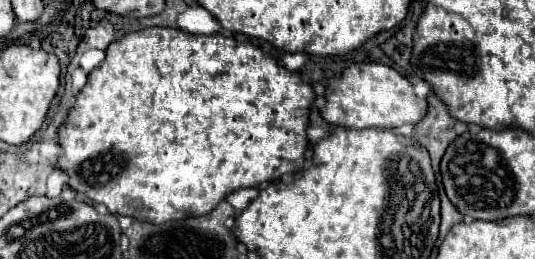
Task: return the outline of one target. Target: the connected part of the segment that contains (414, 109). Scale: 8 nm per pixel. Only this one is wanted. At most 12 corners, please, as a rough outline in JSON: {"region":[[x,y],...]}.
{"region":[[383,63],[331,79],[321,115],[393,129],[427,115],[409,79]]}

